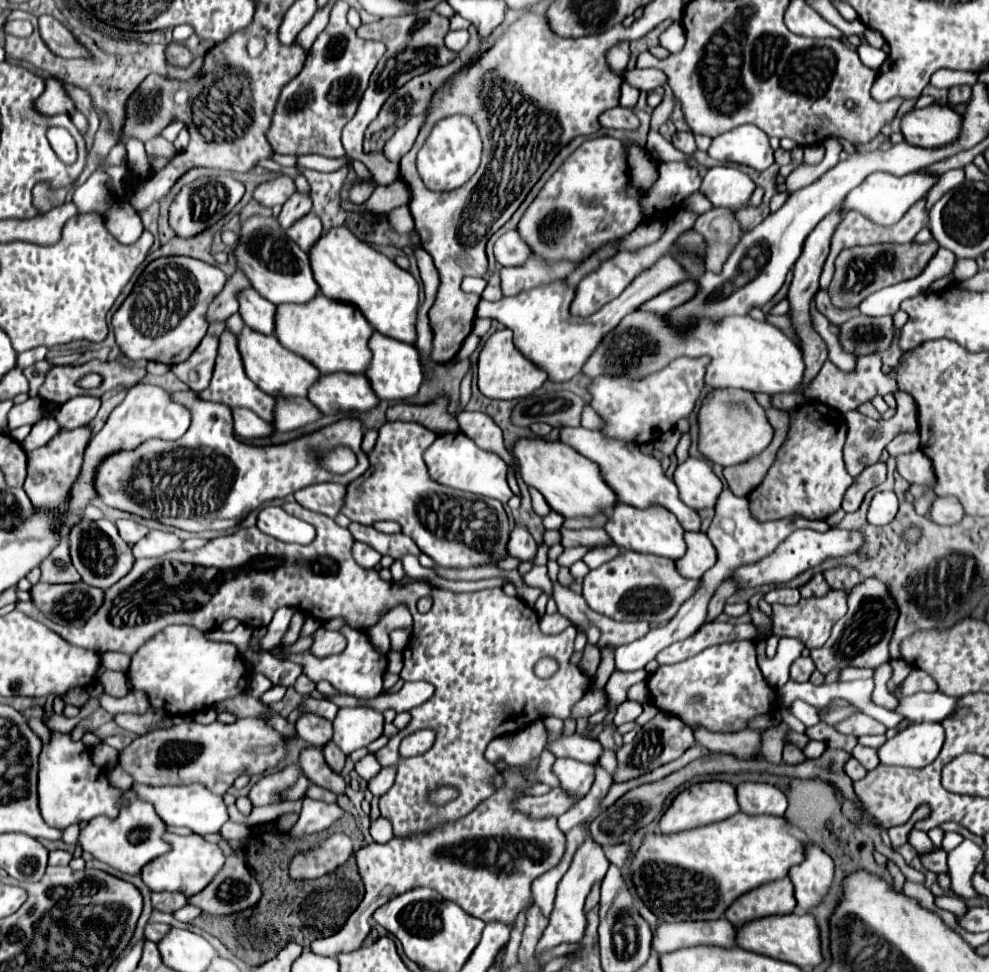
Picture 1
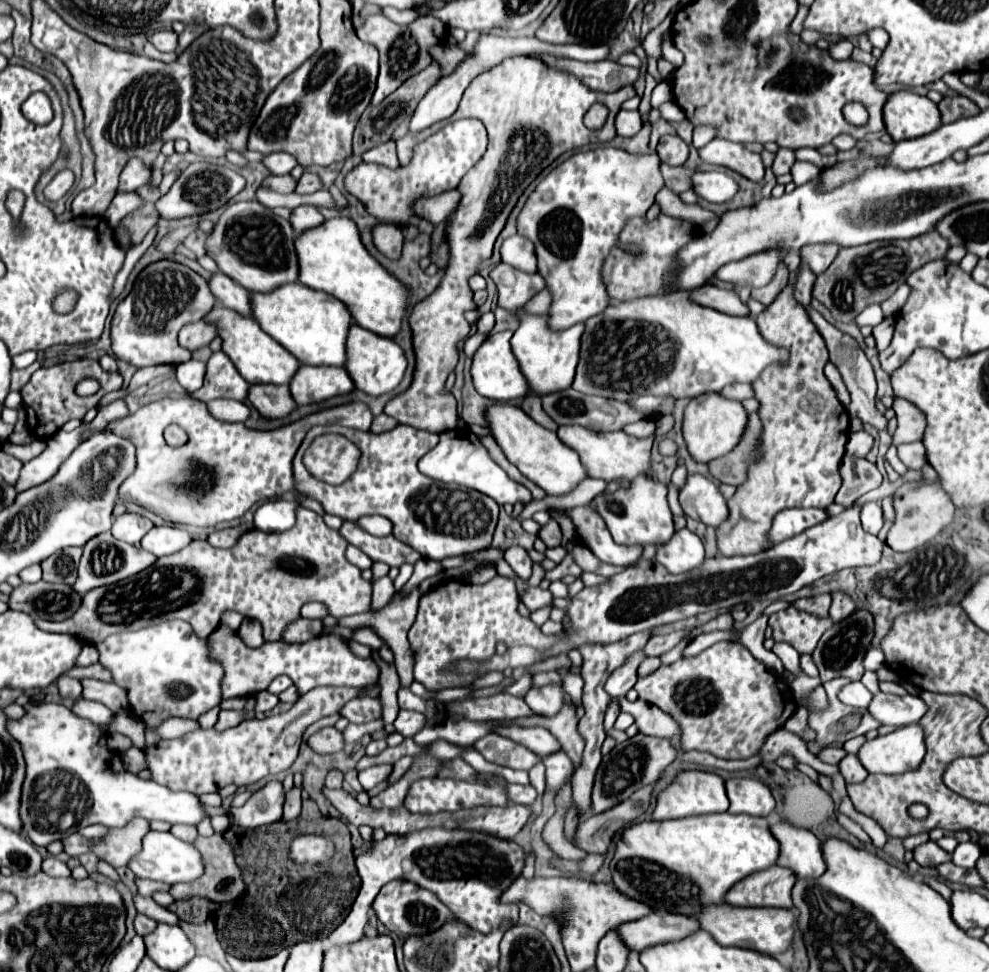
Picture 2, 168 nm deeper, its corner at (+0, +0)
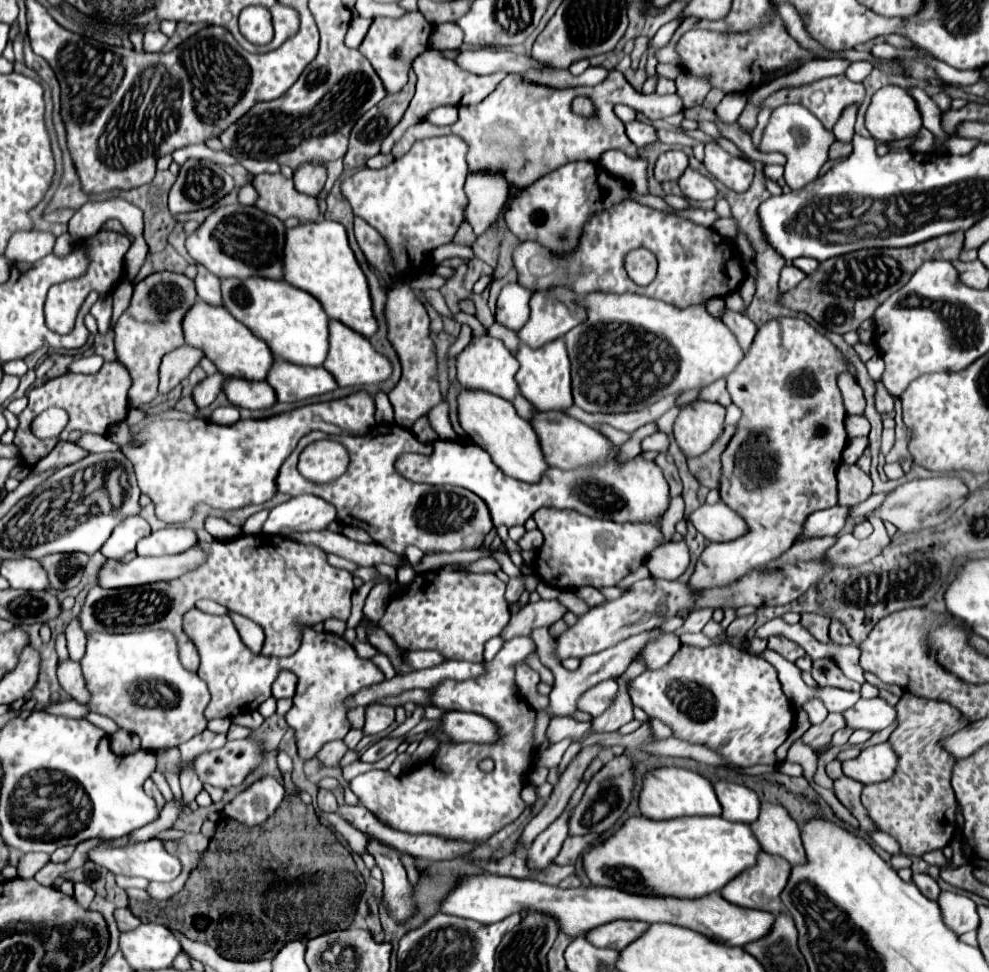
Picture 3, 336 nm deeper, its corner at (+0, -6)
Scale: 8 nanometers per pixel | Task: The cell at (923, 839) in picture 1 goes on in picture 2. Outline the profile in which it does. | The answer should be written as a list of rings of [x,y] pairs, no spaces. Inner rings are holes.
[[[925,842],[913,850],[913,858],[919,866],[939,866],[943,862],[951,862],[951,854],[941,850],[935,842]]]

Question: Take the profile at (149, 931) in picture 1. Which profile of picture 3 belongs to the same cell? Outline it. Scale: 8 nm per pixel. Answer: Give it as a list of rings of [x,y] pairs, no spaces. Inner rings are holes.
[[[129,908],[115,910],[115,918],[117,918],[117,924],[119,924],[119,930],[121,932],[131,932],[131,930],[135,930],[141,924],[141,920],[137,916],[133,916],[129,912]]]

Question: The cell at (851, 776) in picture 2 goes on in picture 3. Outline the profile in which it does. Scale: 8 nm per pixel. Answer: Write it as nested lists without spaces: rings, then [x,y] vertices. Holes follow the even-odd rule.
[[[841,776],[841,778],[835,780],[835,794],[837,794],[837,798],[843,802],[843,806],[849,808],[849,812],[859,820],[861,828],[865,828],[865,830],[875,830],[875,824],[869,822],[867,812],[865,812],[861,800],[859,800],[861,790],[863,790],[863,784],[857,782],[857,780],[851,780],[849,776]]]

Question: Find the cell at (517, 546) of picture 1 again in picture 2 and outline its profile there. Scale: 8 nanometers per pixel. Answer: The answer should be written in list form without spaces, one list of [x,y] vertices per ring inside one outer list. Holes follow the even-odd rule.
[[[511,546],[509,550],[505,550],[505,560],[513,568],[515,576],[519,576],[521,580],[529,580],[531,570],[533,570],[533,562],[521,546]]]

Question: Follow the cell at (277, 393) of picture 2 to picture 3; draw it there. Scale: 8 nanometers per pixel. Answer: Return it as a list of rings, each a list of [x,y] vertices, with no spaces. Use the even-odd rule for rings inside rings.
[[[229,380],[225,384],[225,394],[233,406],[247,410],[265,410],[277,402],[275,390],[269,382],[249,384],[249,380]]]

